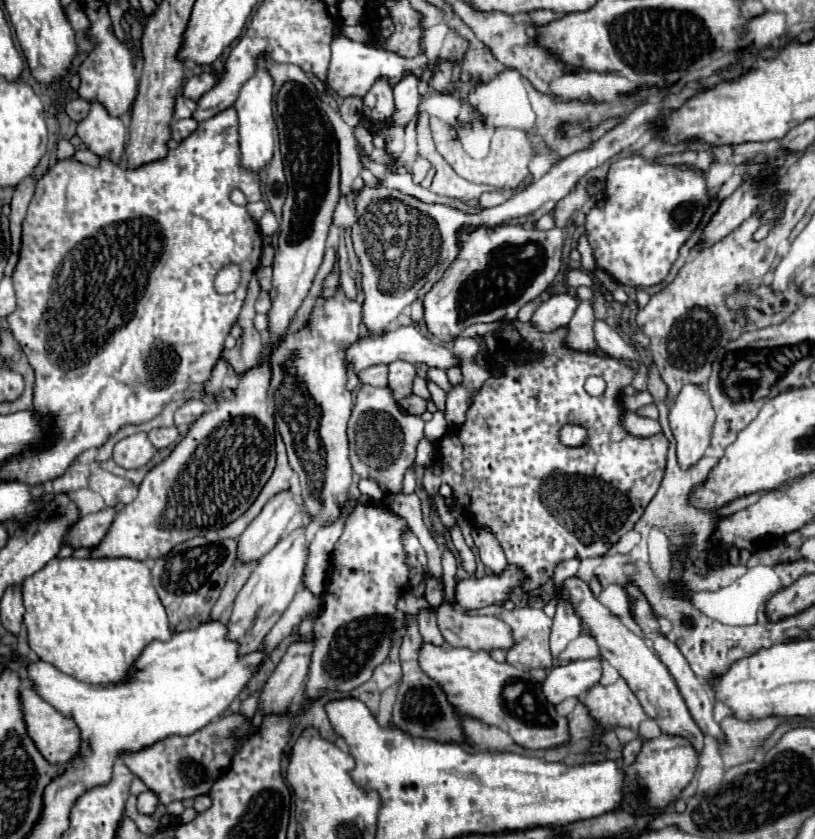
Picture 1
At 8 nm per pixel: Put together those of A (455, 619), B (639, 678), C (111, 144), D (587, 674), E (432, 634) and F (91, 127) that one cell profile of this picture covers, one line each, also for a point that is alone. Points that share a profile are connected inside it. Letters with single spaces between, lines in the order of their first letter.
A
B
C F
D
E

